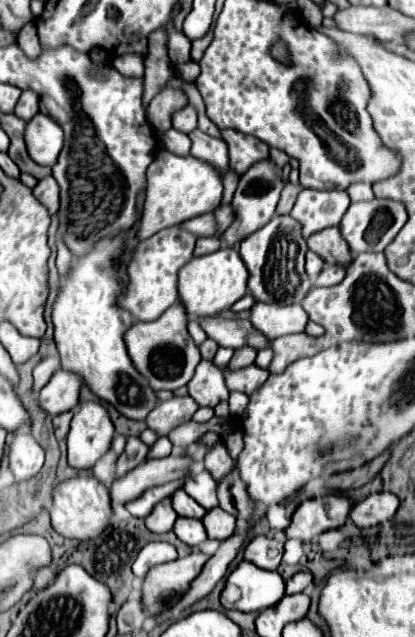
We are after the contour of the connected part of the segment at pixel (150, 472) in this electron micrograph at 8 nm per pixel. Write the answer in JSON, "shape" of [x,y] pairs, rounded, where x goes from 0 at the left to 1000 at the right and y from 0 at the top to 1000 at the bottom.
{"shape":[[[405,716],[386,722],[342,725],[337,732],[313,738],[304,747],[280,750],[270,757],[265,763],[270,794],[318,788],[323,782],[342,779],[342,772],[352,772],[357,766],[439,750],[453,741],[458,728],[463,722],[453,716]]]}

